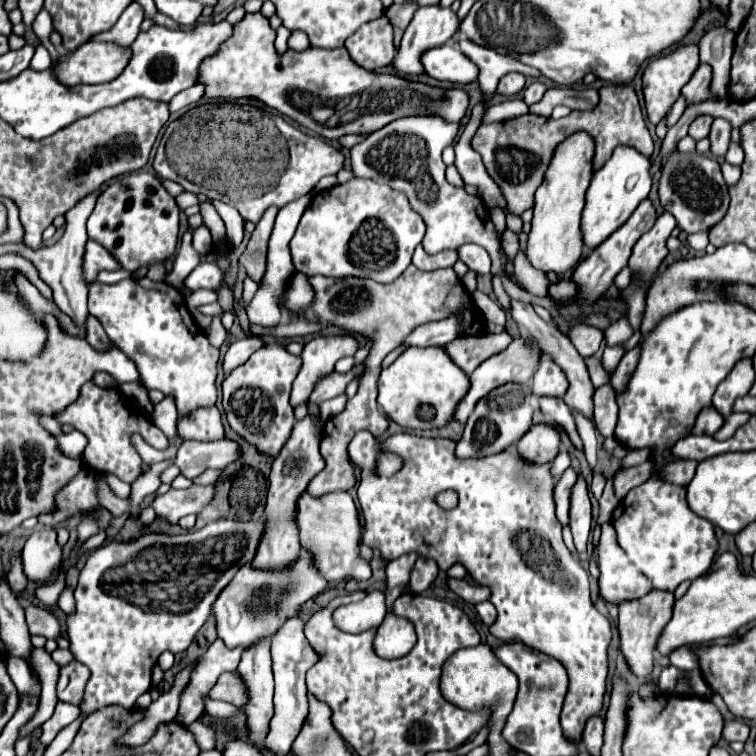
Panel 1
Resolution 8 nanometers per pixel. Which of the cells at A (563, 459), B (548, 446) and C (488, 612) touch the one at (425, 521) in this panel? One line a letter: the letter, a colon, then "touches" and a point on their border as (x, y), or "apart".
A: touches (550, 473)
B: touches (524, 461)
C: touches (496, 612)

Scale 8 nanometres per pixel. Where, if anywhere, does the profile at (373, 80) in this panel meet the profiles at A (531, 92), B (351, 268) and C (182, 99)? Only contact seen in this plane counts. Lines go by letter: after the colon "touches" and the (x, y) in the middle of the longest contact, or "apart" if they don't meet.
A: apart
B: apart
C: touches (203, 88)

